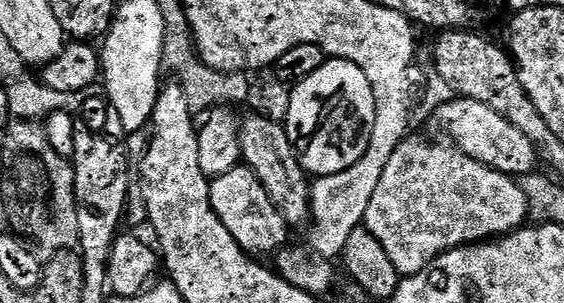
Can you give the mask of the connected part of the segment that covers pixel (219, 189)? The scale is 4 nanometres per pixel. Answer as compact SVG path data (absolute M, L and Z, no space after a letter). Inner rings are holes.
M244 165L232 167L218 179L212 180L209 185L209 200L211 209L215 209L219 221L223 221L227 233L231 233L231 237L235 237L238 245L248 251L250 256L265 257L261 255L269 254L272 256L290 242L289 224L285 222L271 197L267 197L267 189L263 189L259 177L249 167Z

